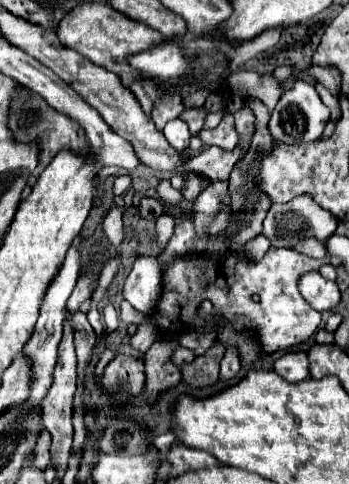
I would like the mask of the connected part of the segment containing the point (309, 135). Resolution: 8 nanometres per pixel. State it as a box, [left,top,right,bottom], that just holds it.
[268,81,330,143]

